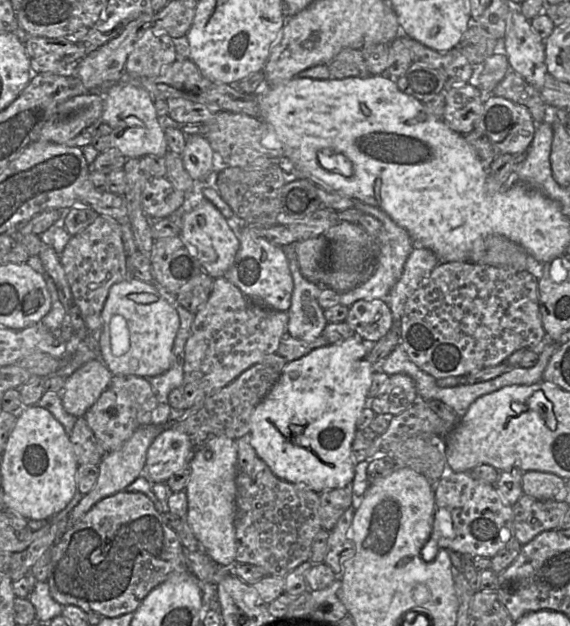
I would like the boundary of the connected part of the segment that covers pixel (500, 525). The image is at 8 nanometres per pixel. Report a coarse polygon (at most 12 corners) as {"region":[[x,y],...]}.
{"region":[[468,472],[436,482],[430,538],[491,559],[514,537],[513,508]]}

